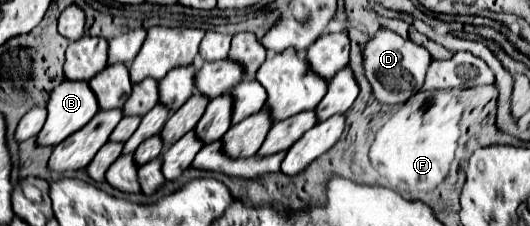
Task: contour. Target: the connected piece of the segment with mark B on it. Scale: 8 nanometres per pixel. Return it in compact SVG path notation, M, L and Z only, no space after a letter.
M64 81L50 93L46 111L46 123L36 135L38 145L58 145L82 129L100 109L88 83Z

